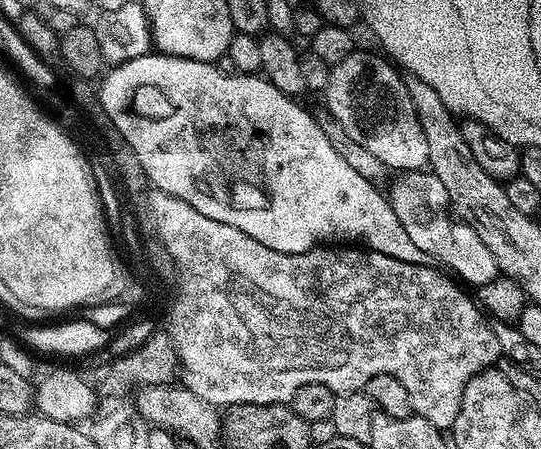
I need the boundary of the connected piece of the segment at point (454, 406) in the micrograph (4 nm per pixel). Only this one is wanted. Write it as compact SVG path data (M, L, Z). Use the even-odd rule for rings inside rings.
M154 190L152 194L153 211L156 212L158 227L161 228L165 241L169 243L169 250L173 251L173 255L177 256L178 263L182 263L184 266L187 281L187 297L182 302L177 324L171 333L173 344L177 350L179 371L183 376L183 385L191 393L195 393L195 397L212 403L218 409L228 409L235 406L236 403L246 403L247 405L288 404L291 401L291 391L271 391L271 389L261 391L261 387L265 387L265 383L271 387L273 377L271 377L271 371L267 371L267 367L269 369L273 367L275 375L289 377L289 375L293 375L291 369L299 369L299 365L301 365L301 369L305 369L305 367L311 369L311 377L301 377L303 381L307 381L307 385L312 383L315 385L327 385L327 389L331 389L335 393L360 391L367 385L367 381L371 381L371 377L379 377L380 375L399 377L399 381L403 381L403 389L407 389L407 393L411 393L413 414L431 421L431 425L449 429L452 428L455 417L461 408L463 389L476 375L492 368L502 358L499 337L495 337L490 320L483 314L482 308L473 299L472 301L469 300L448 279L447 276L449 275L436 266L433 266L433 268L425 263L395 261L395 257L387 257L387 253L362 249L357 245L318 245L312 251L304 251L303 253L279 253L275 249L267 249L267 245L255 241L255 237L243 233L243 229L223 225L223 221L211 221L211 217L203 217L203 213L199 213L199 209L187 205L187 201L183 201L179 197L173 197L159 190ZM275 341L279 343L277 351L271 351L269 343L275 343Z

